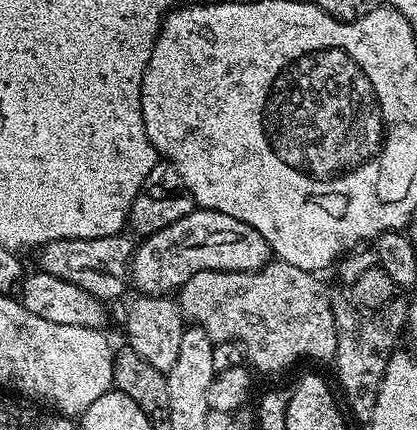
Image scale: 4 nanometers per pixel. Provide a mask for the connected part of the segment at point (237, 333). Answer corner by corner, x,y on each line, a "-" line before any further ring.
272,259
256,272
198,272
178,289
177,303
184,321
205,330
212,342
235,341
242,347
242,355
252,369
279,372
298,360
334,361
337,350
337,330
333,299
314,272
289,266
283,260

